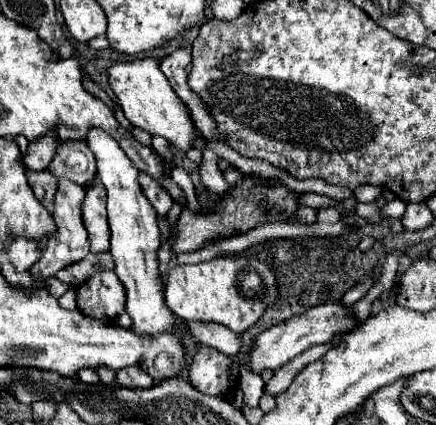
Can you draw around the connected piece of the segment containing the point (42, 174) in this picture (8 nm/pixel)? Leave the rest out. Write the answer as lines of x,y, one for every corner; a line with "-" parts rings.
25,169
25,175
27,175
27,181
29,181
35,197
51,213
53,211
53,193
57,189
57,177
51,175
51,171
47,171
47,169
43,169
43,171

